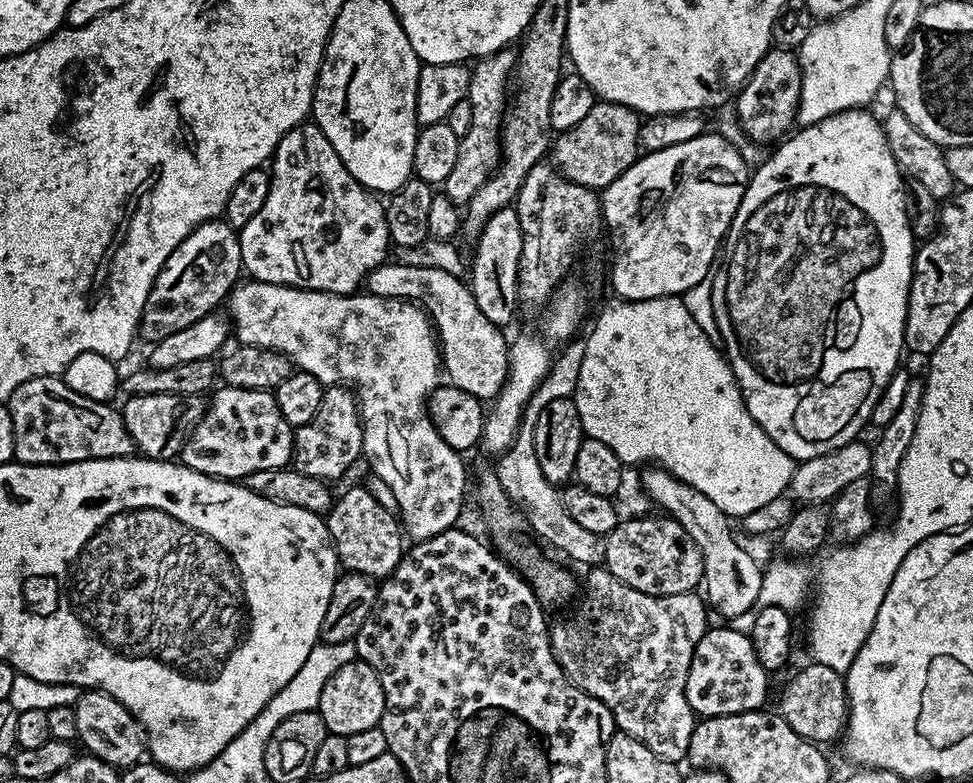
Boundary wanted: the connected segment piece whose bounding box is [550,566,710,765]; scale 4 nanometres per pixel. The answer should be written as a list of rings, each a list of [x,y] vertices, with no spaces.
[[[603,566],[589,567],[587,572],[588,577],[582,580],[582,591],[571,605],[572,613],[551,621],[552,652],[573,684],[611,710],[619,731],[638,738],[638,742],[650,746],[663,760],[679,765],[687,757],[690,734],[698,723],[686,698],[686,674],[690,674],[694,650],[710,624],[705,597],[696,592],[651,596],[634,590],[634,586],[626,586],[626,582],[614,578]]]

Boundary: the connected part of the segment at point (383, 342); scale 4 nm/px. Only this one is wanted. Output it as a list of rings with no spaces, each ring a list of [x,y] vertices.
[[[248,278],[237,283],[228,293],[227,308],[239,343],[273,348],[287,356],[299,371],[314,374],[322,385],[336,386],[341,382],[354,385],[356,403],[360,405],[363,459],[368,459],[371,475],[382,478],[382,482],[390,486],[394,498],[398,498],[398,516],[403,531],[409,537],[412,535],[413,541],[434,538],[459,521],[456,519],[464,508],[464,483],[468,480],[464,473],[465,457],[445,442],[428,417],[428,399],[442,380],[442,361],[433,322],[420,304],[369,294],[339,296],[329,292],[311,292],[305,288],[267,284]]]

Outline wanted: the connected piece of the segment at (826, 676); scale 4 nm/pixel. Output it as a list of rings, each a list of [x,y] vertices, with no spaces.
[[[808,662],[805,668],[800,668],[784,684],[780,692],[780,708],[778,714],[804,740],[811,740],[817,746],[825,746],[831,740],[839,741],[848,723],[848,686],[841,673],[830,670],[830,666],[822,666],[815,662]]]

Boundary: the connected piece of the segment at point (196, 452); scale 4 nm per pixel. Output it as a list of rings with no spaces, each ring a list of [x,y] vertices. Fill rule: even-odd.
[[[220,386],[211,393],[210,399],[203,418],[196,421],[196,427],[179,454],[179,463],[218,480],[237,482],[254,474],[254,470],[274,470],[291,465],[294,430],[286,418],[282,418],[282,410],[278,410],[272,392]]]

